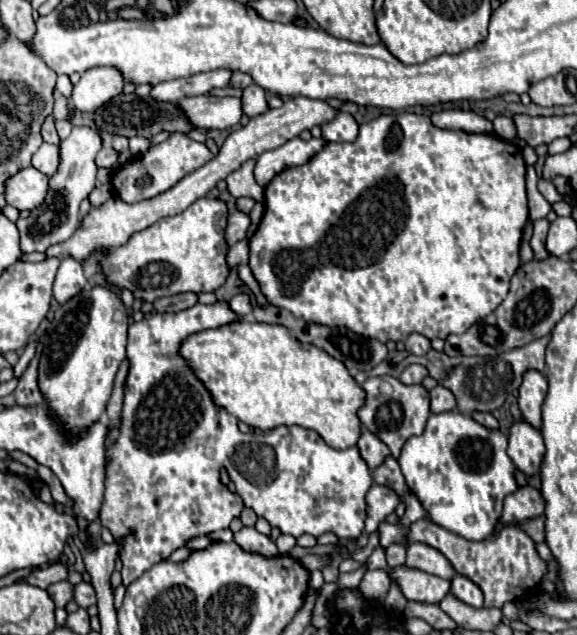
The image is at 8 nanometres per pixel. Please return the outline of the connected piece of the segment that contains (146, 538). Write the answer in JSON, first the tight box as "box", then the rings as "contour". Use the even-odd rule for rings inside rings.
{"box":[100,302,372,586],"contour":[[[216,302],[212,306],[196,304],[180,314],[150,312],[128,326],[130,368],[126,376],[126,402],[120,414],[120,434],[116,442],[106,448],[106,496],[100,510],[102,526],[106,526],[114,540],[122,546],[120,560],[124,586],[134,582],[156,562],[168,558],[192,536],[206,536],[208,532],[228,528],[230,518],[240,516],[244,506],[266,518],[270,526],[276,526],[294,538],[300,534],[312,534],[318,538],[326,532],[332,532],[338,538],[358,538],[364,530],[364,496],[372,486],[372,476],[356,446],[334,450],[314,430],[300,426],[280,426],[260,434],[258,446],[258,434],[242,434],[238,430],[238,420],[212,402],[208,390],[194,376],[188,362],[178,354],[178,346],[188,334],[224,326],[232,320],[236,320],[236,314],[228,308],[228,304]],[[222,466],[228,470],[240,496],[222,484]]]}

